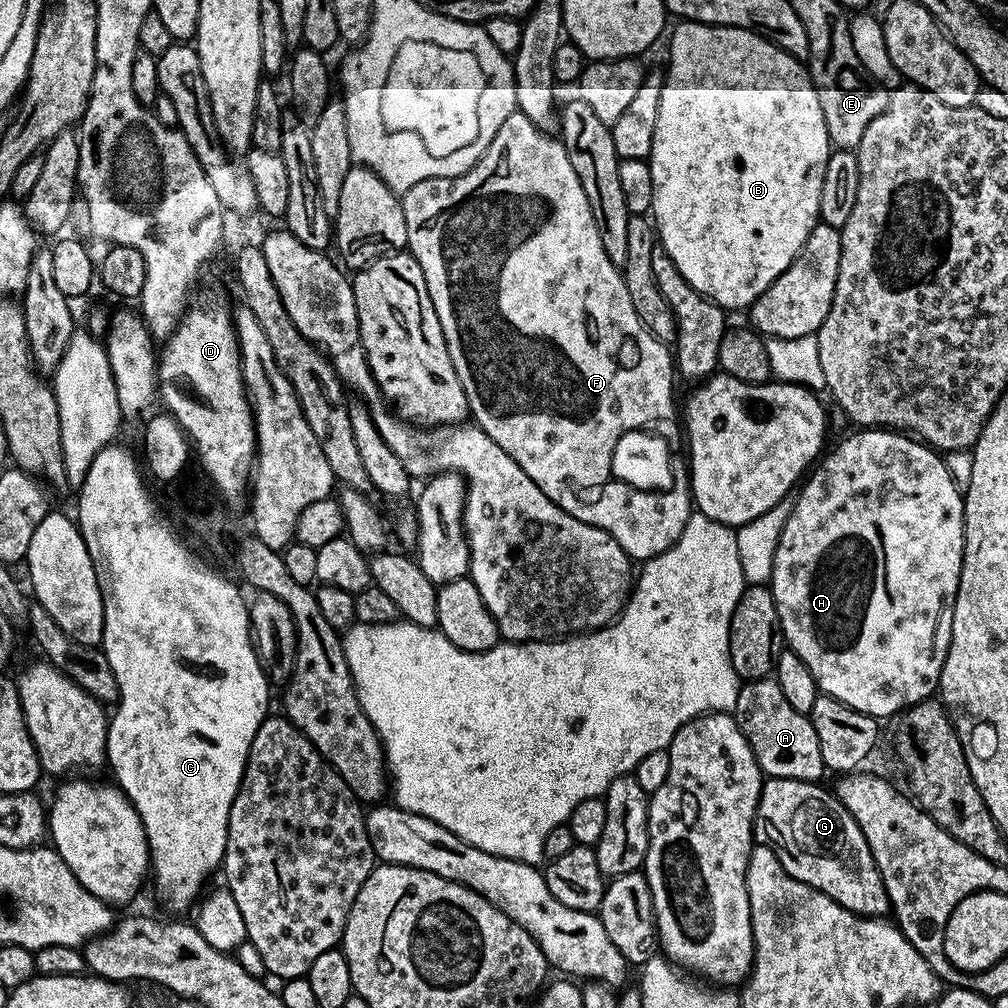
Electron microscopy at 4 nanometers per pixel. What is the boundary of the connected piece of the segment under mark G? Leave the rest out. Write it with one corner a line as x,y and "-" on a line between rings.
777,776
765,779
760,791
760,801
756,811
755,827
764,831
763,839
768,847
774,850
778,862
782,862
784,872
798,882
806,882
814,890
834,898
846,910
850,910
855,916
865,918
884,918
889,915
890,905
886,886
880,877
878,866
872,857
870,846
850,810
842,806
842,802
831,791
824,789
825,785
810,780
791,780
790,778
778,778

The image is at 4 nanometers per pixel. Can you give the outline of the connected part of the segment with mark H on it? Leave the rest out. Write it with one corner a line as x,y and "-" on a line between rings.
865,428
853,433
853,436
846,437
832,453
829,451
803,481
804,489
802,484
799,489
800,497
795,497
792,513
782,530
782,538
774,554
770,587
778,610
784,643
790,651
798,654
798,658
802,658
802,662
806,662
806,666
810,666
810,674
814,674
817,689
823,695
838,698
838,702
846,702
846,706
854,706
854,710
862,710
862,714
877,718
892,715
895,717
913,704
929,699
940,683
942,666
946,662
952,637
952,615
958,594
958,578
962,570
964,498
961,489
957,488
950,478
941,453
929,448
919,439
882,428

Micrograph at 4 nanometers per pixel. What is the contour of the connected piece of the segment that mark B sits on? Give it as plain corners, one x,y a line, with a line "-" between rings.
680,20
677,25
677,28
672,32
672,41
668,44
668,68
666,67
662,98
658,102
658,122
654,122
654,146
652,147
651,156
647,159
650,166
650,178
654,178
654,198
652,199
650,216
654,221
654,231
658,237
659,244
664,247
666,254
670,254
670,258
674,262
674,266
678,266
682,278
686,278
686,282
690,282
690,286
694,286
694,290
698,290
703,296
711,296
716,301
717,306
725,310
731,310
731,308
744,308
744,310
748,310
751,309
753,302
796,261
796,255
802,250
802,246
806,242
810,230
820,220
822,182
824,181
830,155
830,141
828,139
828,131
826,130
826,118
822,114
822,106
818,102
816,87
813,86
812,77
806,71
805,65
803,68
800,65
803,63
797,57
791,56
789,52
782,50
779,46
772,43
771,40
767,40
765,36
761,36
759,32
753,32
750,28
728,28
724,24
699,24
697,20

